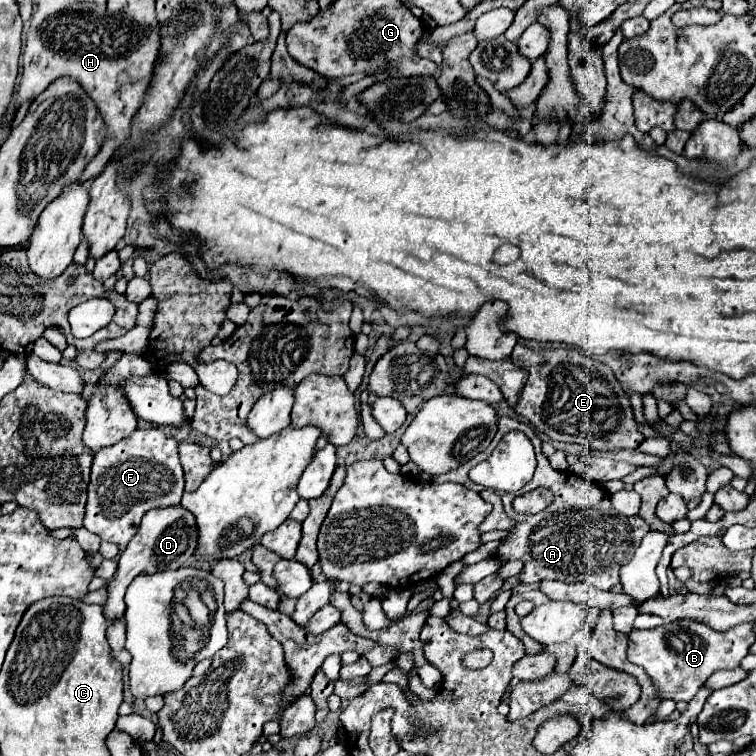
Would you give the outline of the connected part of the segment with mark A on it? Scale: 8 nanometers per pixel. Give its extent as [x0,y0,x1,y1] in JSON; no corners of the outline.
[497,417,651,591]

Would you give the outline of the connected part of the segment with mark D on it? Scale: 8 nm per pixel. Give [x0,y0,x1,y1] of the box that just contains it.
[103,505,197,621]

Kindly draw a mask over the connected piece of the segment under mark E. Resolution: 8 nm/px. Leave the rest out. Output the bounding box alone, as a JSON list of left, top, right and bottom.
[511,345,645,451]

